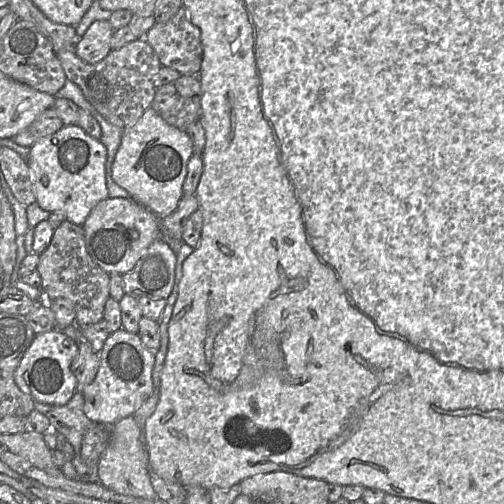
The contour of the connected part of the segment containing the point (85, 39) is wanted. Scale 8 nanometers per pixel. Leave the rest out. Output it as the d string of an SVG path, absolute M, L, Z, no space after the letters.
M94 21L79 38L75 47L76 55L88 64L100 62L111 51L110 41L114 31L108 21Z

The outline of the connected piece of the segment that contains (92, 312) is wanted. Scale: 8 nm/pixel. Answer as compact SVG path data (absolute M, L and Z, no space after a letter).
M66 220L56 228L50 245L40 255L37 272L41 277L43 299L47 302L57 298L70 300L75 308L76 325L93 324L103 319L104 306L110 297L110 275L91 257L83 226Z

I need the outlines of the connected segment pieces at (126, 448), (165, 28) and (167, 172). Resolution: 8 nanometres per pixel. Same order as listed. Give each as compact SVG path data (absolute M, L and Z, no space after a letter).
M134 414L116 422L109 443L98 463L98 482L113 492L144 499L155 499L152 475L148 465L148 452L144 433L134 419Z
M183 6L168 22L155 23L144 39L162 66L182 75L199 74L202 63L201 34Z
M152 107L133 126L122 130L121 144L112 165L114 182L159 218L169 216L184 195L188 162L194 153L189 135L165 122Z

